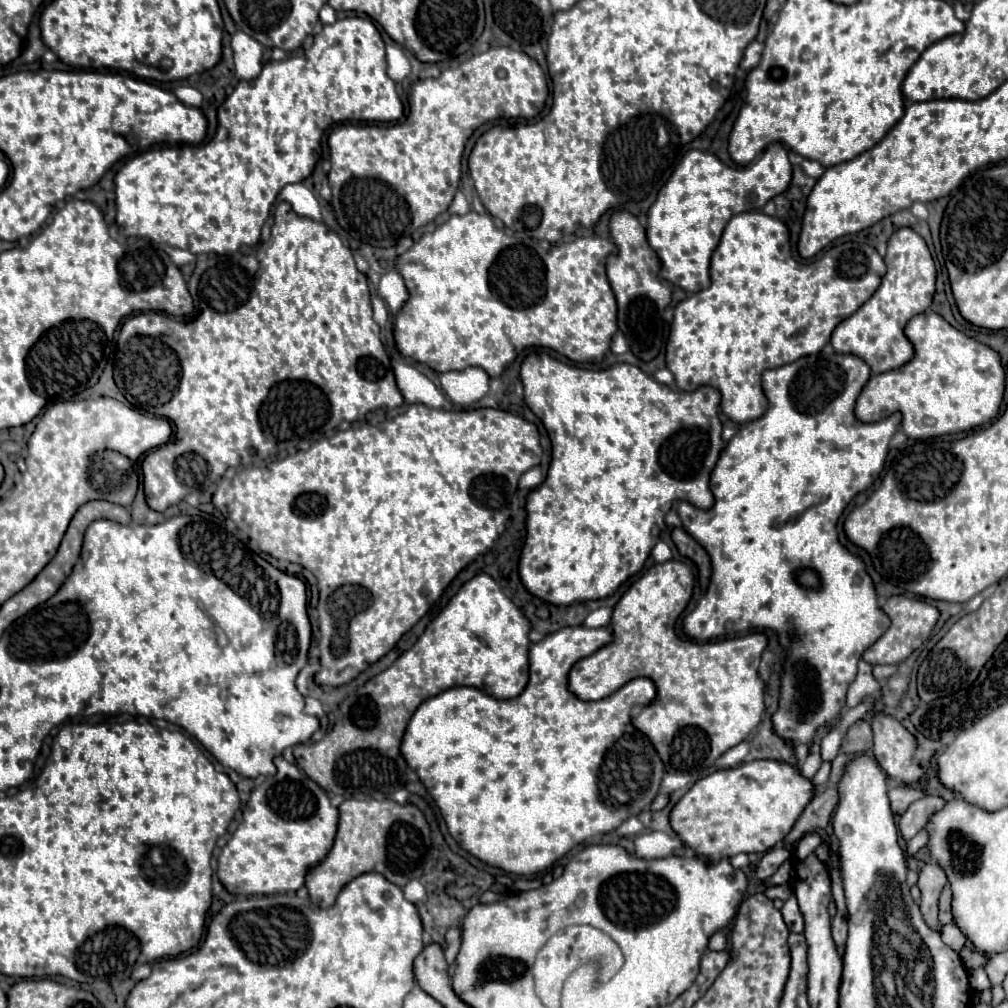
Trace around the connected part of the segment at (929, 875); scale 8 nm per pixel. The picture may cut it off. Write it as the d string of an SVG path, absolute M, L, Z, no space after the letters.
M929 862L919 872L919 888L921 888L921 914L929 928L941 930L939 924L939 894L943 886L947 884L947 874L943 874L943 868L937 862Z

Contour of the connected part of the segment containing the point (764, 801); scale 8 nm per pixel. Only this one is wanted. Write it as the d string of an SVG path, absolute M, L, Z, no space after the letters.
M751 760L697 780L675 804L669 820L689 848L709 862L717 862L739 852L765 854L775 848L793 830L813 796L813 782L797 766L775 760Z

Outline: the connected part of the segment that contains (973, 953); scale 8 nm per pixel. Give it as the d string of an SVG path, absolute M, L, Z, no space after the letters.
M961 948L961 960L965 962L965 966L969 970L975 970L975 968L985 968L987 962L989 962L989 956L987 954L981 954L977 950L971 950L971 948Z

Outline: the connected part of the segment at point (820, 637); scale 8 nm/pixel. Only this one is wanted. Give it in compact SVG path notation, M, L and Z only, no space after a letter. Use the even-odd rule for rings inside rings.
M831 344L819 354L803 356L791 364L765 370L763 390L769 400L767 412L745 424L721 452L721 458L713 468L715 482L711 472L711 492L715 494L713 508L697 510L693 504L685 502L679 502L677 508L683 528L707 550L715 572L711 574L707 594L683 620L683 630L695 640L711 640L749 628L777 630L779 644L787 650L787 658L783 662L781 700L779 710L773 714L773 728L793 746L801 742L811 744L817 726L825 724L827 728L833 728L837 724L847 688L857 674L861 654L881 638L891 624L887 614L879 608L877 592L865 570L865 562L839 542L835 528L845 510L843 506L847 506L857 492L867 490L869 482L873 482L871 476L877 476L883 470L889 440L897 432L897 424L901 424L899 412L873 424L855 418L857 396L869 378L871 368L863 358L855 354L837 354ZM755 524L759 524L759 528L769 524L779 526L771 530L761 528L761 532L751 534L749 526ZM749 536L759 536L759 554L749 548Z

